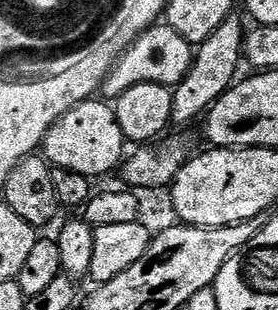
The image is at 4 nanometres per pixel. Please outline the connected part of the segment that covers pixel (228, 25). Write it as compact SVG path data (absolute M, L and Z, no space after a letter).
M230 17L207 37L207 41L196 44L193 52L193 64L187 77L179 86L172 88L173 93L173 121L172 126L185 127L202 118L223 93L227 93L238 78L237 70L243 67L243 52L245 50L246 28L241 28L237 17Z

